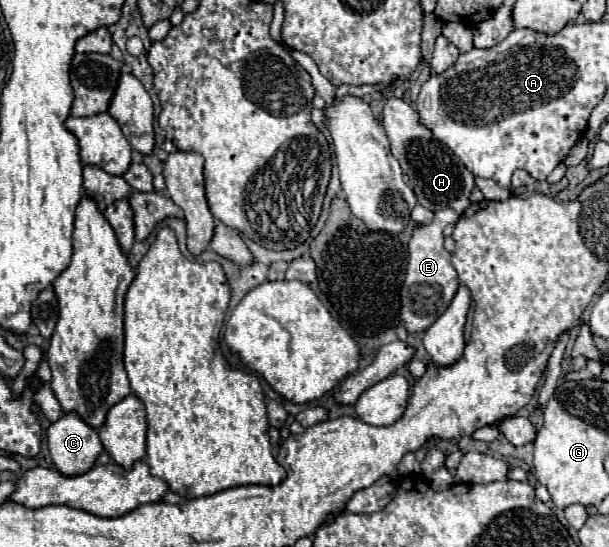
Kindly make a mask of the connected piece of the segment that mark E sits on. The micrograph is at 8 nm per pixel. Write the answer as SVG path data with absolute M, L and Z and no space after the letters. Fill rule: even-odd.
M450 208L436 212L432 224L416 226L412 238L408 242L408 270L404 278L404 286L400 290L400 320L406 326L408 334L424 332L440 314L448 308L450 300L458 290L458 276L450 262L450 254L444 248L444 226L456 222L458 214Z

